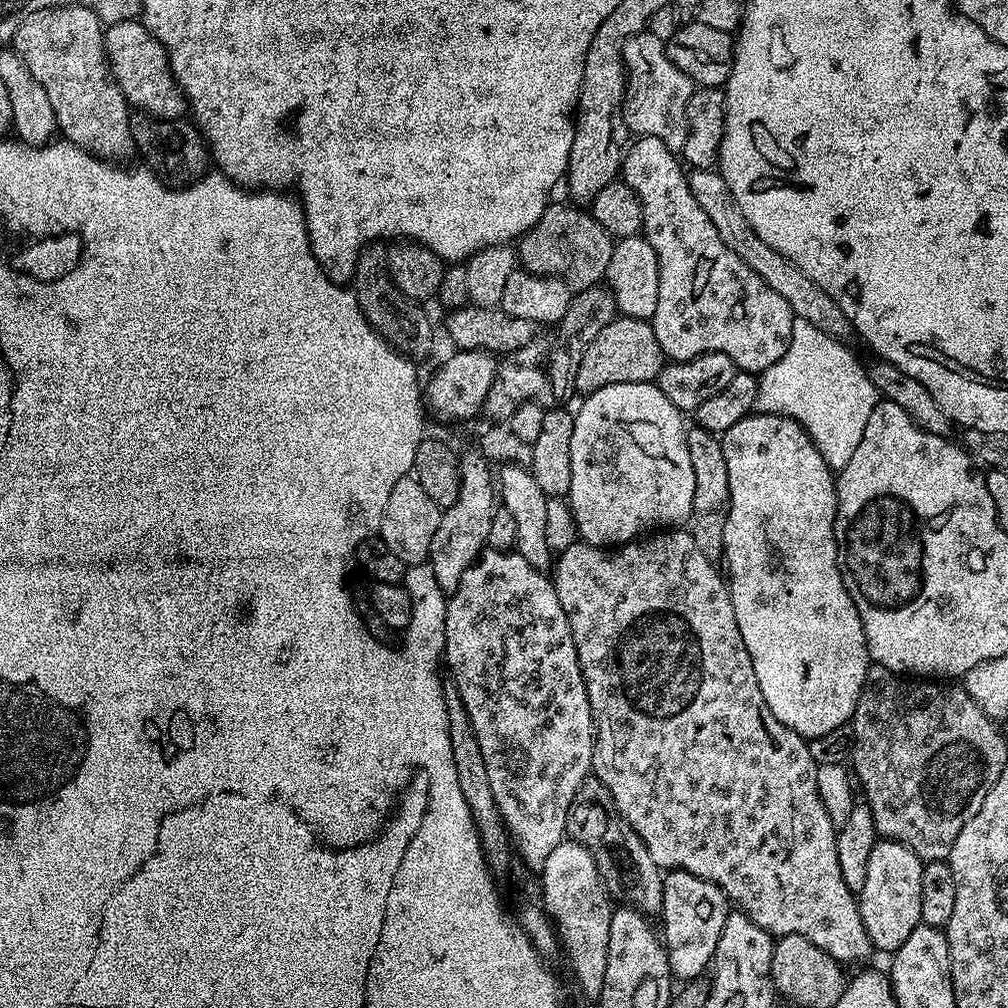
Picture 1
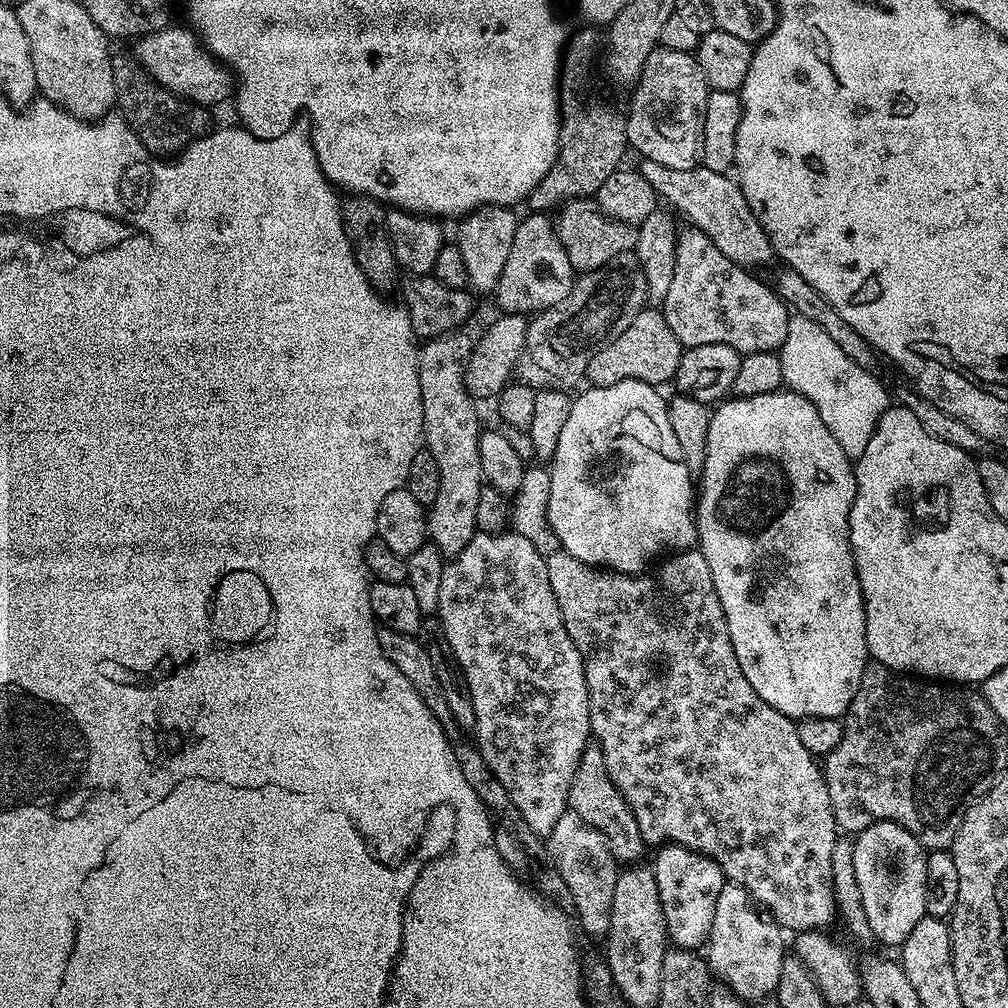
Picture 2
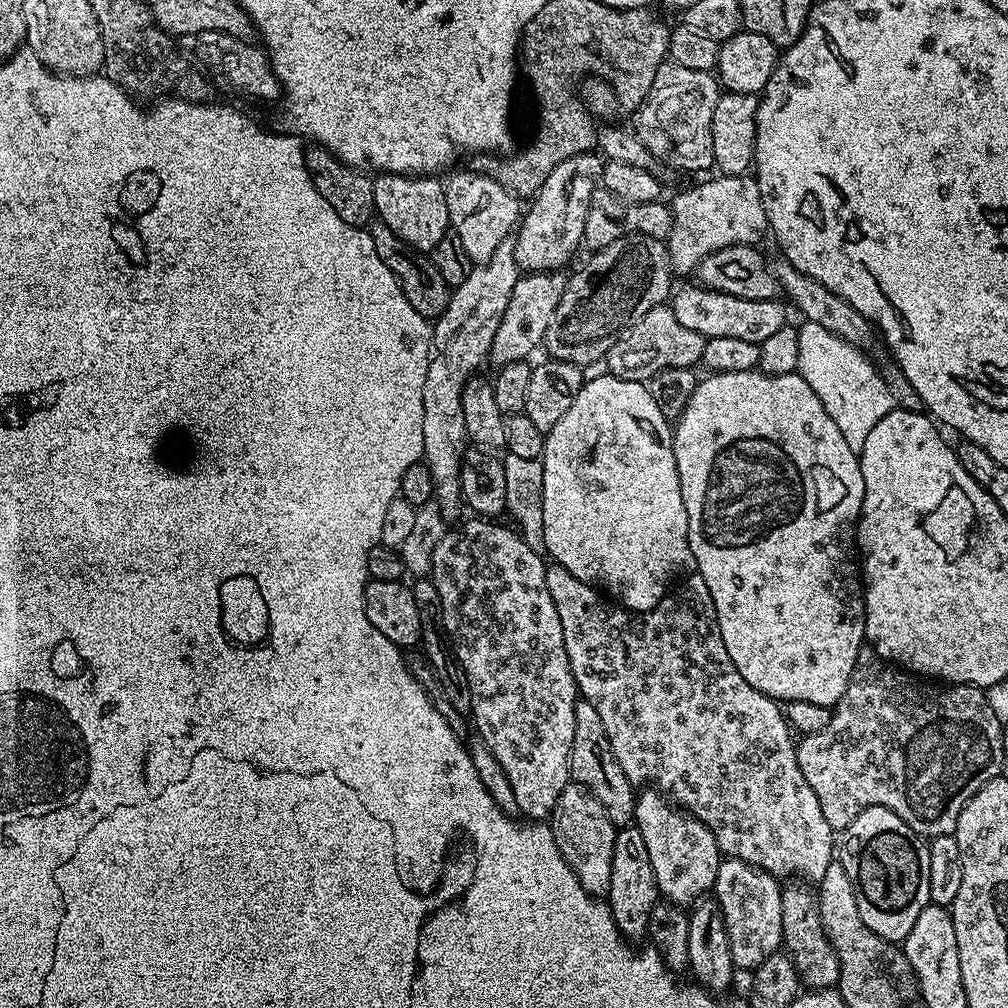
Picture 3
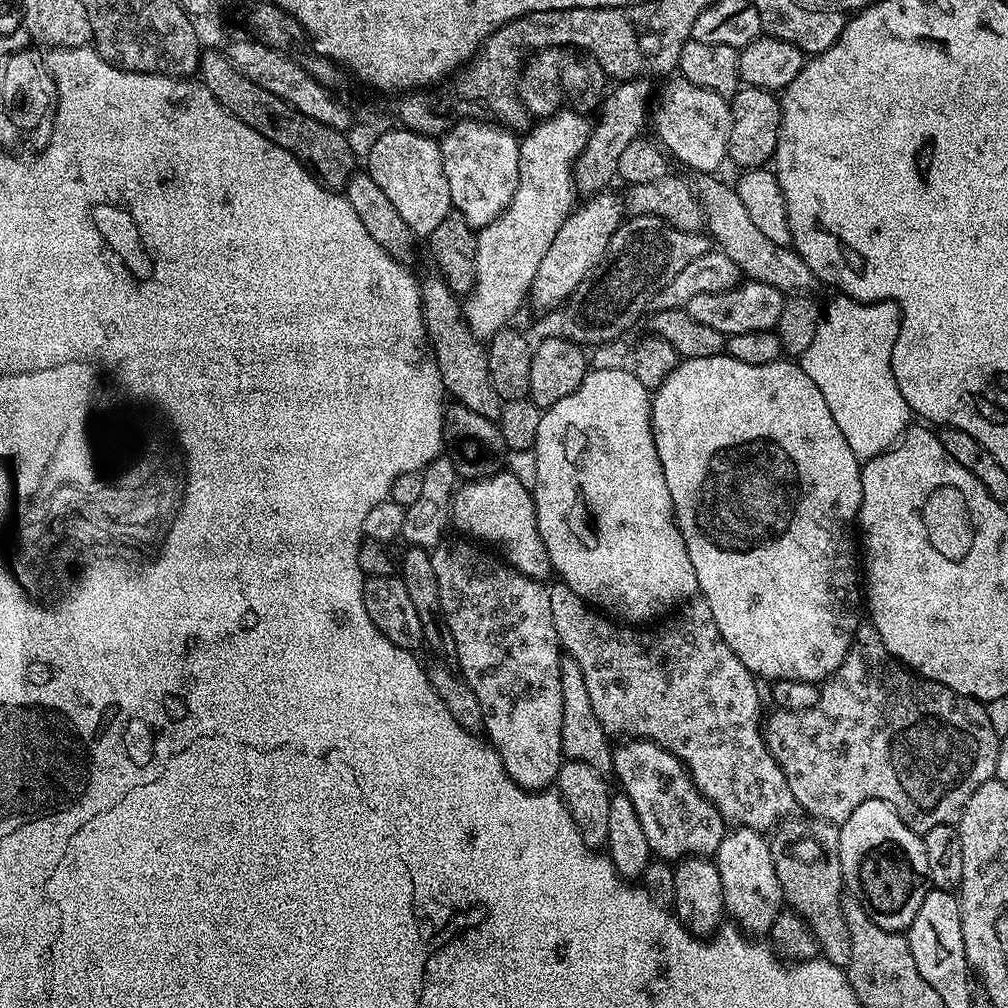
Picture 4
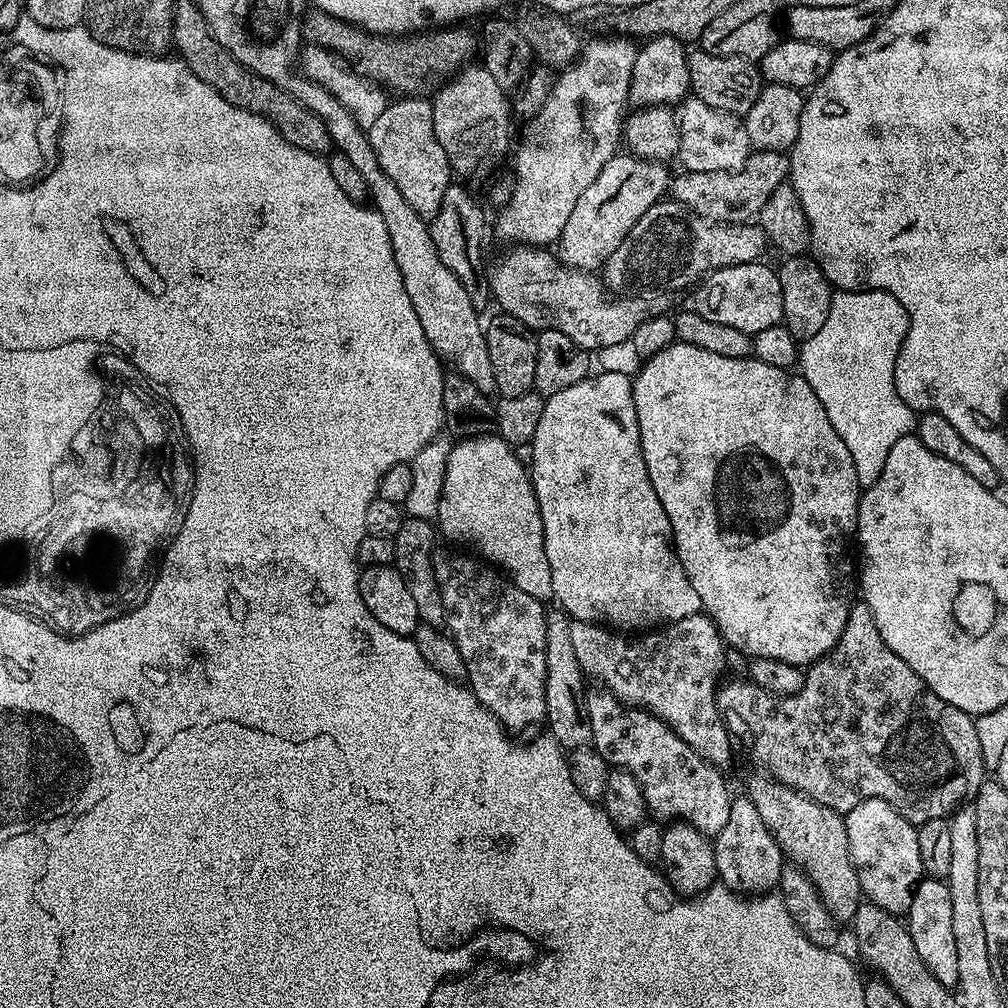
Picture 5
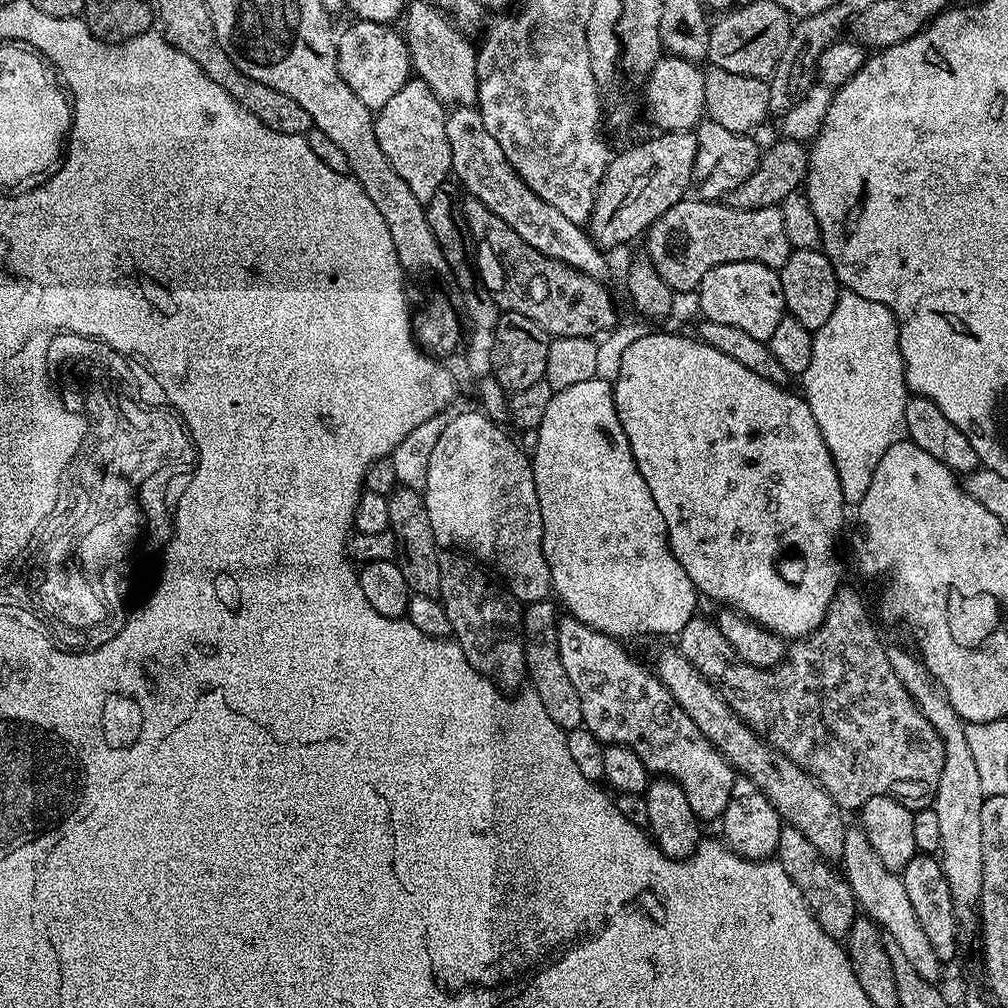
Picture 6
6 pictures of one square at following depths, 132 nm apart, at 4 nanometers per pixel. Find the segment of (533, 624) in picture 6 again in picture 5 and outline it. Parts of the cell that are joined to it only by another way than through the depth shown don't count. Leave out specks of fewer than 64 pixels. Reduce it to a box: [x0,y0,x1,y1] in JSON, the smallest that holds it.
[546,611,592,748]

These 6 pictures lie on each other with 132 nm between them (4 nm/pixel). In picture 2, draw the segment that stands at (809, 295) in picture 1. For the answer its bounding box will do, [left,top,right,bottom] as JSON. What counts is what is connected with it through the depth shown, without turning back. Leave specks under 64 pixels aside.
[638,159,774,270]

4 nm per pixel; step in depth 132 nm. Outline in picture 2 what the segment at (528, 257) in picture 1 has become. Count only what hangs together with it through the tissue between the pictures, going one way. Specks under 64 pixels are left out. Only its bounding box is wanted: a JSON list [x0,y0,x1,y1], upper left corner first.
[554,198,637,274]

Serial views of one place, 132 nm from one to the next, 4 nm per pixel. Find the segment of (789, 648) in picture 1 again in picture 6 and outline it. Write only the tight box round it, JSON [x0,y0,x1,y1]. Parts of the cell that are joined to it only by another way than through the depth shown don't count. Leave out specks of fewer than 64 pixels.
[612,332,846,638]

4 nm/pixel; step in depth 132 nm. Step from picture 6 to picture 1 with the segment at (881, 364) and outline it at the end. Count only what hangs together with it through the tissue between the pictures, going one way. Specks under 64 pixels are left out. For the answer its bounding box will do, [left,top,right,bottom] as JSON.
[756,319,878,470]

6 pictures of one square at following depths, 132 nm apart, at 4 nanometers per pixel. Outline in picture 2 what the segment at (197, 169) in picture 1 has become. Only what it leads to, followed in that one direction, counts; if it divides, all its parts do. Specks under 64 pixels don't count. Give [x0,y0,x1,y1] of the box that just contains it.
[112,55,209,158]

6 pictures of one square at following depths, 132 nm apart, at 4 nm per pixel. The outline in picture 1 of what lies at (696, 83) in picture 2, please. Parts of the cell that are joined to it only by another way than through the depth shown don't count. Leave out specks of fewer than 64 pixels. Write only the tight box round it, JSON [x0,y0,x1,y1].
[622,30,694,153]

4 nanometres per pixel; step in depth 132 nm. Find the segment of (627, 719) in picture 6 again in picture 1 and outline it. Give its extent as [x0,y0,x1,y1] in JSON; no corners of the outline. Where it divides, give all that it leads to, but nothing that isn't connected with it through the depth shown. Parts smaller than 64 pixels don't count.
[660,870,730,982]

